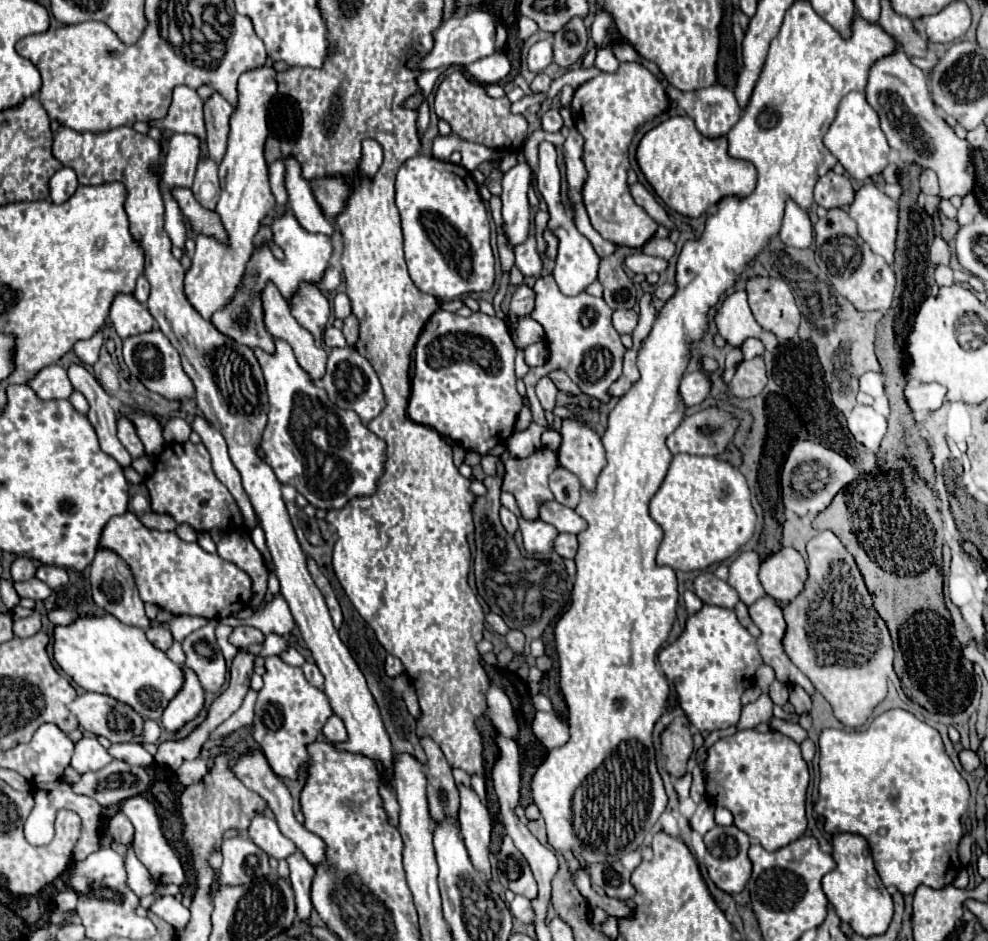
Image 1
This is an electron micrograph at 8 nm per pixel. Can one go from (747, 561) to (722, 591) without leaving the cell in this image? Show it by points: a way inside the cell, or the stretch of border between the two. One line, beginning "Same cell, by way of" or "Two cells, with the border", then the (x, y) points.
Two cells, with the border (727, 581), (728, 584), (730, 584), (732, 588), (735, 588), (736, 592), (738, 592), (740, 601)

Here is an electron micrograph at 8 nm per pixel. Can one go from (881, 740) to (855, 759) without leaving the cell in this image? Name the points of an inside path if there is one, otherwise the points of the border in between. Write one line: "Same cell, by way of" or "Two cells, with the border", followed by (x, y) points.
Same cell, by way of (867, 748)

